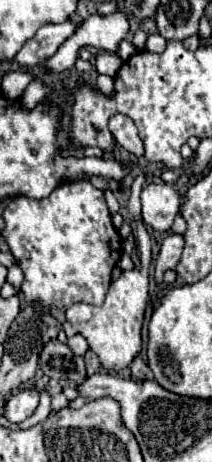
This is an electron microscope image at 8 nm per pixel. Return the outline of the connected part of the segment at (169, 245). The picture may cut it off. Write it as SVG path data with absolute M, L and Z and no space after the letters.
M168 235L164 241L162 241L162 247L160 247L160 253L156 257L156 271L154 271L154 279L156 283L162 283L164 281L164 273L168 269L174 269L176 263L180 261L180 255L182 255L182 249L184 249L184 237L182 235Z

